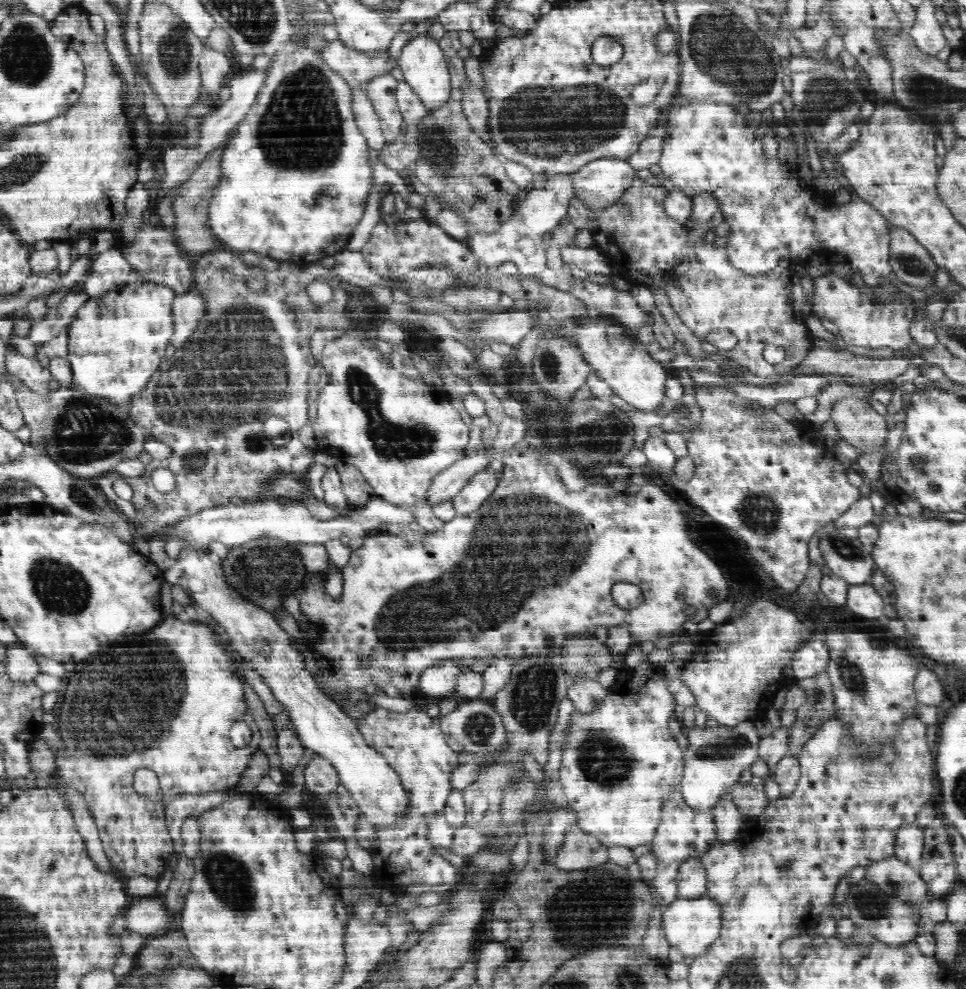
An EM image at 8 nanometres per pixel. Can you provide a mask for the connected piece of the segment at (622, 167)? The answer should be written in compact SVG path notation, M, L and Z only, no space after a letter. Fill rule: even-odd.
M594 159L570 173L575 197L590 209L608 209L633 185L636 171L627 159Z

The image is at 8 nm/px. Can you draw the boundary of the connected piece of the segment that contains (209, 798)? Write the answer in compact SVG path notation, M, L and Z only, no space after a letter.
M206 792L204 795L199 794L180 794L174 796L172 802L166 806L166 827L168 834L172 838L173 850L184 857L183 840L181 839L181 828L183 822L188 817L199 817L206 810L210 810L210 806L218 806L222 802L228 801L228 796L223 792Z

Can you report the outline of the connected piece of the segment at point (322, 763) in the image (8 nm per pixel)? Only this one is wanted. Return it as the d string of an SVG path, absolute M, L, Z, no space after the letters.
M316 755L303 768L306 788L316 794L329 794L338 788L338 771L322 755Z

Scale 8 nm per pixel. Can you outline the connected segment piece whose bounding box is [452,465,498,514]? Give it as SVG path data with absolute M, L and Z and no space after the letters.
M491 465L477 472L454 496L452 500L455 514L472 514L486 502L486 498L490 498L490 494L498 486L498 475L494 467Z

